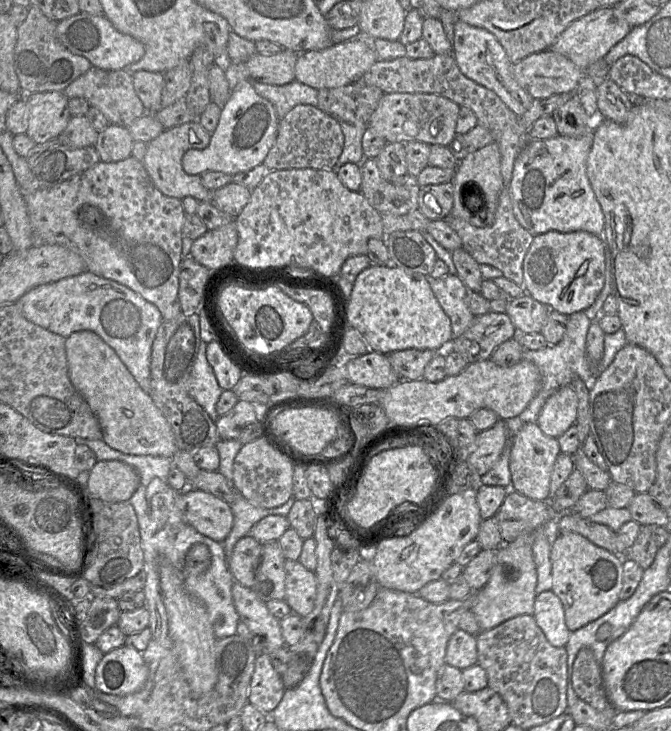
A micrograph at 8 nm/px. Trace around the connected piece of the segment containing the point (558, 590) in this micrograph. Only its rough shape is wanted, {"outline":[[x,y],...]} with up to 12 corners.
{"outline":[[553,532],[551,591],[574,632],[620,602],[624,558]]}

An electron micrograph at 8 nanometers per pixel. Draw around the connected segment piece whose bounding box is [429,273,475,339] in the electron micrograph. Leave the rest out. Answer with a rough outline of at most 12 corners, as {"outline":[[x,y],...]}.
{"outline":[[457,275],[429,278],[451,320],[453,339],[474,319],[469,289]]}

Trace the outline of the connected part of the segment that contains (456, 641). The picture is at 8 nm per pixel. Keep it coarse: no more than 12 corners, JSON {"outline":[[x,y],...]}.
{"outline":[[456,630],[445,663],[459,670],[477,664],[476,636]]}

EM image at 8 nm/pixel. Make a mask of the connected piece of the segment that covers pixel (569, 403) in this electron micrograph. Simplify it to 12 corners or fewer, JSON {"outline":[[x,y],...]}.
{"outline":[[571,385],[552,394],[537,425],[558,439],[576,423],[578,398]]}

